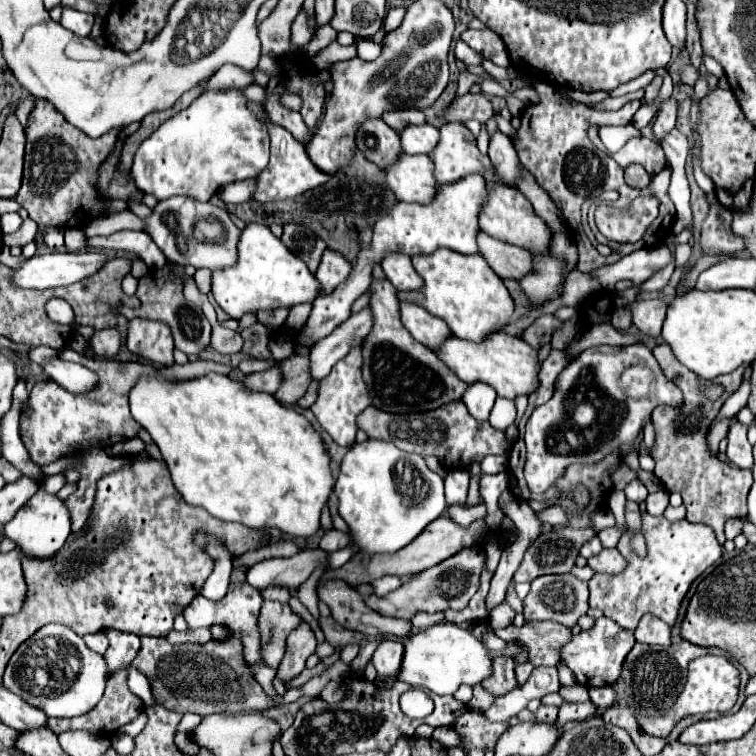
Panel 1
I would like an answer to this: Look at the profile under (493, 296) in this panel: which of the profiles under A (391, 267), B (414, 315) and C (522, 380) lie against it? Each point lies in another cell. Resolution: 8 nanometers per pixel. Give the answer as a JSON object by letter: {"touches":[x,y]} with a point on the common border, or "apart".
{"A":{"touches":[418,274]},"B":{"touches":[429,312]},"C":{"touches":[475,340]}}

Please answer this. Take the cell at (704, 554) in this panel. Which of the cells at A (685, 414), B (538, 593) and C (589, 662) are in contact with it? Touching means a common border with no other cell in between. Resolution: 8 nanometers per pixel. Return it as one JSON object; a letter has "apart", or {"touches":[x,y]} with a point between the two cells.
{"A":{"touches":[708,526]},"B":{"touches":[588,595]},"C":{"touches":[617,624]}}

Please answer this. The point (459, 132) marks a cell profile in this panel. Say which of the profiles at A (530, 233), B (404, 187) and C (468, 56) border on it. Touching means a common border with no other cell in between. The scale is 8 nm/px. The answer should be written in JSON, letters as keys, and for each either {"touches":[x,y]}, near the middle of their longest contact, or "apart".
{"A":{"touches":[494,181]},"B":{"touches":[432,169]},"C":"apart"}

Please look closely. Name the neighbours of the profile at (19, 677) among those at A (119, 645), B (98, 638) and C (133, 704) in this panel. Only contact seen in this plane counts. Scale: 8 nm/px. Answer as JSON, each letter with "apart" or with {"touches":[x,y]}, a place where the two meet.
{"A":{"touches":[106,663]},"B":{"touches":[91,648]},"C":{"touches":[77,716]}}

